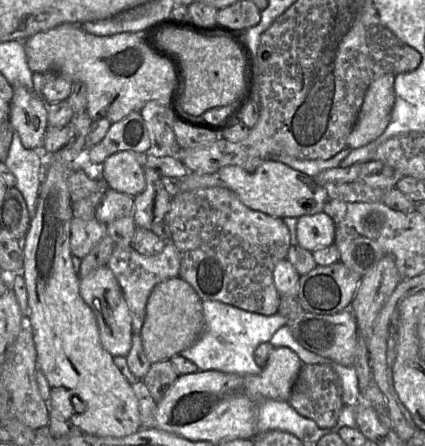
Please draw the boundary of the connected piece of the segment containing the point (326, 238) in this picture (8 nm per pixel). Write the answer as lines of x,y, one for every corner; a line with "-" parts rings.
326,213
303,215
297,221
297,239
299,246
313,252
330,246
335,240
335,224

